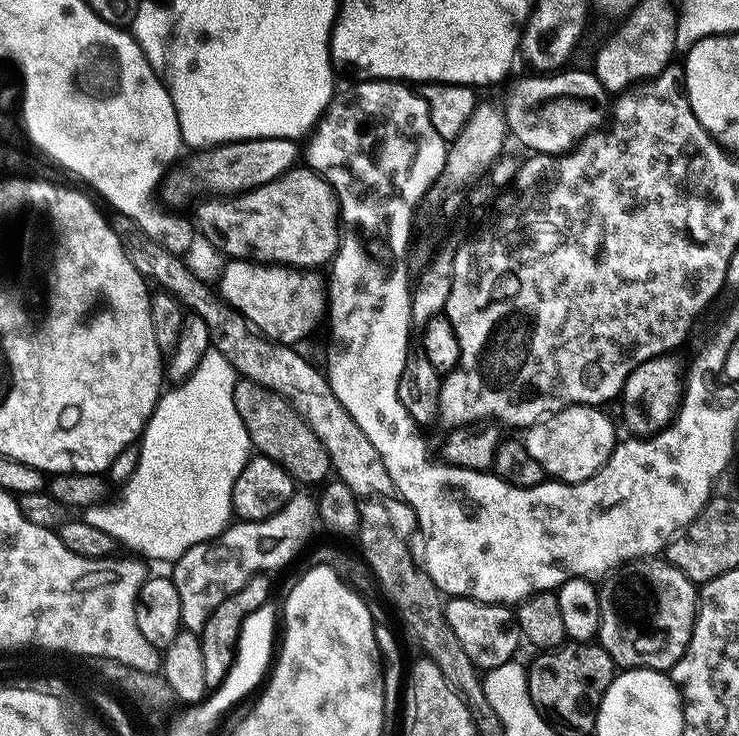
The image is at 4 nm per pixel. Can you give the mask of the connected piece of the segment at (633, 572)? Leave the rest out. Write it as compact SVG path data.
M637 558L616 569L599 585L598 643L621 669L652 668L667 673L680 661L692 637L698 611L698 588L666 558Z

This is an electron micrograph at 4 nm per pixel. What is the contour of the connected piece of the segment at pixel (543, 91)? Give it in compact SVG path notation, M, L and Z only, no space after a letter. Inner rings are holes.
M560 70L551 74L531 74L514 79L506 90L502 111L505 124L508 125L509 135L515 138L534 154L560 155L561 152L571 151L581 140L585 138L584 128L591 124L593 129L601 127L603 118L605 121L610 98L605 88L597 79L593 71ZM552 104L554 104L554 120L540 120L552 116Z

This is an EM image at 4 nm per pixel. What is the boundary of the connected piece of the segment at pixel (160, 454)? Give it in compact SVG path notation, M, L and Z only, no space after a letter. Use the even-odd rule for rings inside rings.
M209 347L207 351L201 354L196 369L177 388L169 387L156 403L138 444L138 466L123 485L124 498L120 504L105 502L94 508L85 508L82 512L82 518L90 522L90 526L110 534L117 545L124 547L125 544L133 548L128 550L143 554L149 561L174 562L186 554L186 550L208 544L223 534L234 516L234 482L238 482L238 474L242 474L254 452L252 440L238 414L238 406L234 406L234 386L238 373L217 348Z

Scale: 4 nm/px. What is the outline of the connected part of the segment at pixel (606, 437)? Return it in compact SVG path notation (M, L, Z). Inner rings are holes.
M569 404L528 425L522 439L526 450L530 450L538 466L542 466L545 477L560 480L564 484L577 484L598 474L598 470L602 470L604 463L612 457L612 451L618 443L616 427L603 407Z

